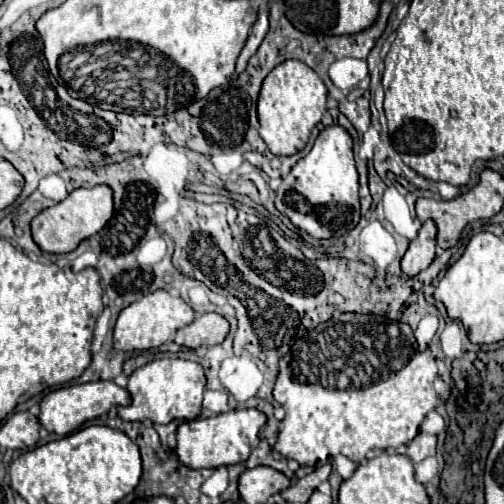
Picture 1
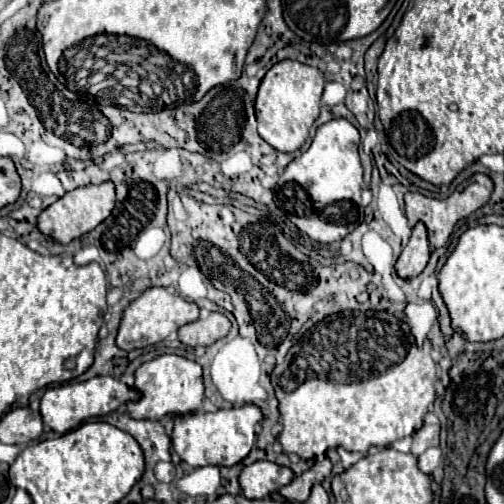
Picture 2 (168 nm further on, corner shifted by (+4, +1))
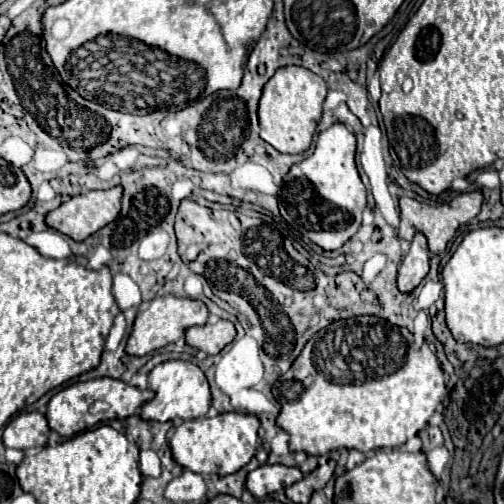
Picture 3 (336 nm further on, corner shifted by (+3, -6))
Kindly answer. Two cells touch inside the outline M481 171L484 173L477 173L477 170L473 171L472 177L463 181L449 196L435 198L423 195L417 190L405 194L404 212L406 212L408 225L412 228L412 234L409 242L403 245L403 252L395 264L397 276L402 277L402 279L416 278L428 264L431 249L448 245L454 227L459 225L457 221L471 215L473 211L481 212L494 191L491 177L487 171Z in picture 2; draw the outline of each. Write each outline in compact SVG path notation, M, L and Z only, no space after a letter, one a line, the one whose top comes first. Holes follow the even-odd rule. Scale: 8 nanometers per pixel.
M477 170L473 171L472 177L463 181L449 196L435 198L423 195L417 190L412 190L405 194L404 212L406 212L408 225L412 228L415 227L417 222L423 222L427 228L431 249L448 245L454 227L459 225L457 221L471 215L473 211L481 212L483 206L488 203L494 191L494 184L487 171L481 171L484 173L477 173Z
M417 222L415 227L412 227L412 234L408 241L403 245L403 252L394 267L397 276L402 279L416 278L425 269L430 259L431 246L423 222Z

